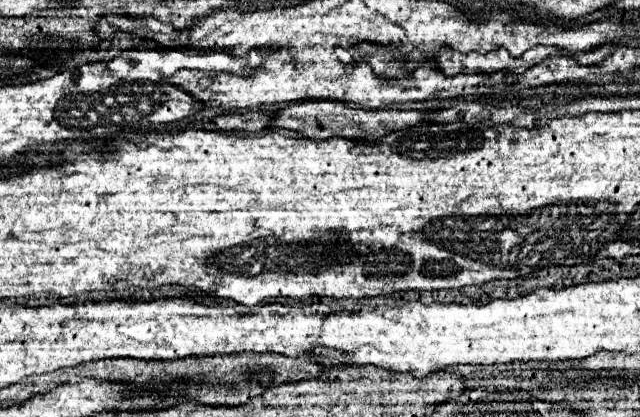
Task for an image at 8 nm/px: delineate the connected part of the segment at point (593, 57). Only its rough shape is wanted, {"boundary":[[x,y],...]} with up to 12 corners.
{"boundary":[[608,43],[596,51],[576,55],[580,63],[598,63],[614,51]]}

